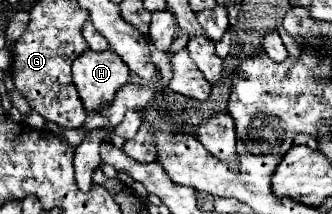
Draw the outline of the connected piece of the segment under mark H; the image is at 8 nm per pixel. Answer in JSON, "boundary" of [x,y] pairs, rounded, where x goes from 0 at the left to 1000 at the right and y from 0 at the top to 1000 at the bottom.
{"boundary":[[[259,234],[217,299],[217,364],[265,514],[301,514],[331,486],[349,421],[386,393],[386,308],[337,234]]]}

